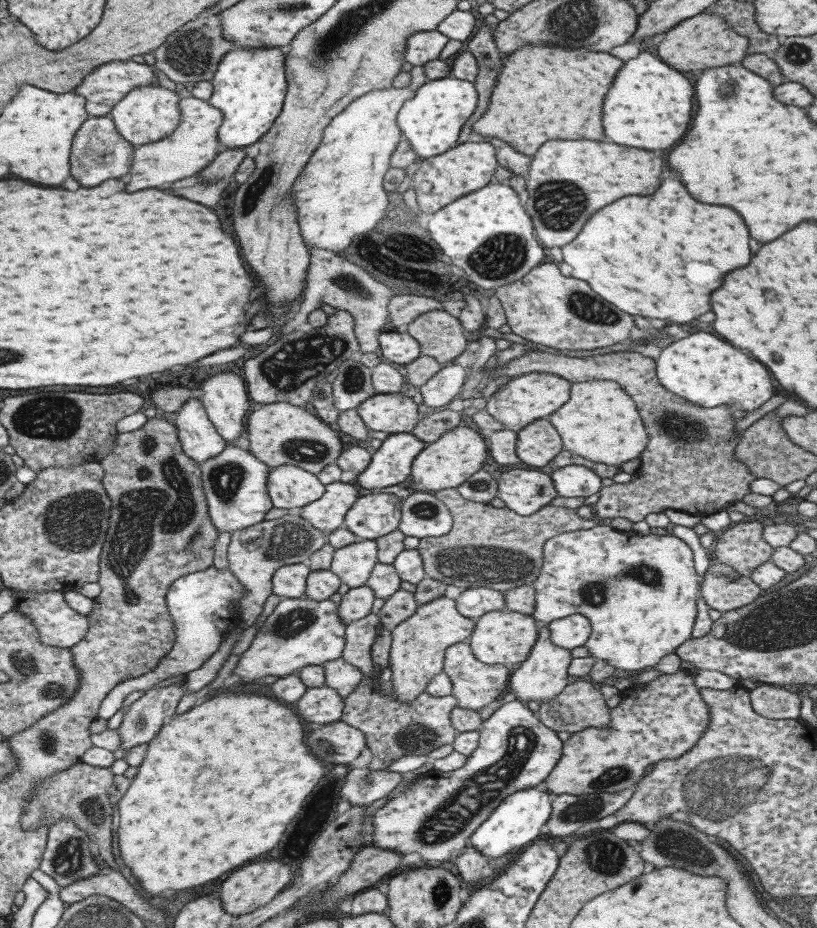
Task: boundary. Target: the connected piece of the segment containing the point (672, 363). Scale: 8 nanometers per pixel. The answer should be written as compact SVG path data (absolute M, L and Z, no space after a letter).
M687 329L665 345L657 356L655 372L659 384L667 391L705 408L739 404L739 410L749 412L773 394L771 376L765 366L729 342L698 330Z

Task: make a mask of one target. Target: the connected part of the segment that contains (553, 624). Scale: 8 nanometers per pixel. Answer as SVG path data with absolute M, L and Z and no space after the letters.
M581 614L550 620L546 628L551 644L567 651L582 646L591 633L589 620Z

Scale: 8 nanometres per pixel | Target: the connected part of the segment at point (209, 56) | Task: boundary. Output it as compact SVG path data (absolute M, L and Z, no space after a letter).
M217 14L201 15L166 36L165 42L151 52L155 59L153 66L174 83L210 81L219 59L233 47L233 41L221 37Z

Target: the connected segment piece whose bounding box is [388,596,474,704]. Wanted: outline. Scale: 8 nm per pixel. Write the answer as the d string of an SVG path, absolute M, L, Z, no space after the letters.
M441 596L427 604L418 605L412 616L390 631L388 668L391 671L392 696L401 704L409 704L418 698L426 690L431 678L442 672L445 650L457 642L467 641L473 628L471 619L457 613L453 599Z

